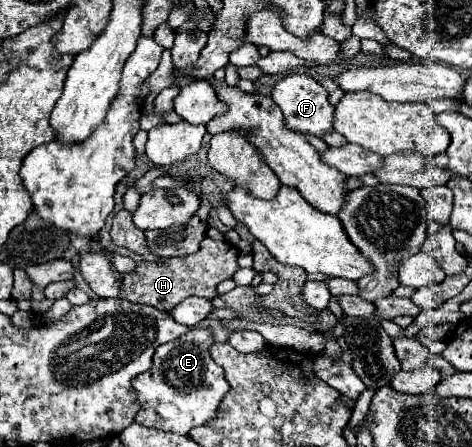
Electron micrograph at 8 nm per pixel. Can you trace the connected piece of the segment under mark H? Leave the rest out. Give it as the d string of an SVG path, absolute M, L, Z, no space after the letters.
M206 236L196 254L190 254L184 258L168 258L164 260L164 264L140 262L136 266L136 272L122 276L122 298L130 302L148 304L158 310L172 310L188 296L214 298L218 282L232 278L232 274L238 270L236 258L238 258L236 246L232 246L226 240L216 242Z

